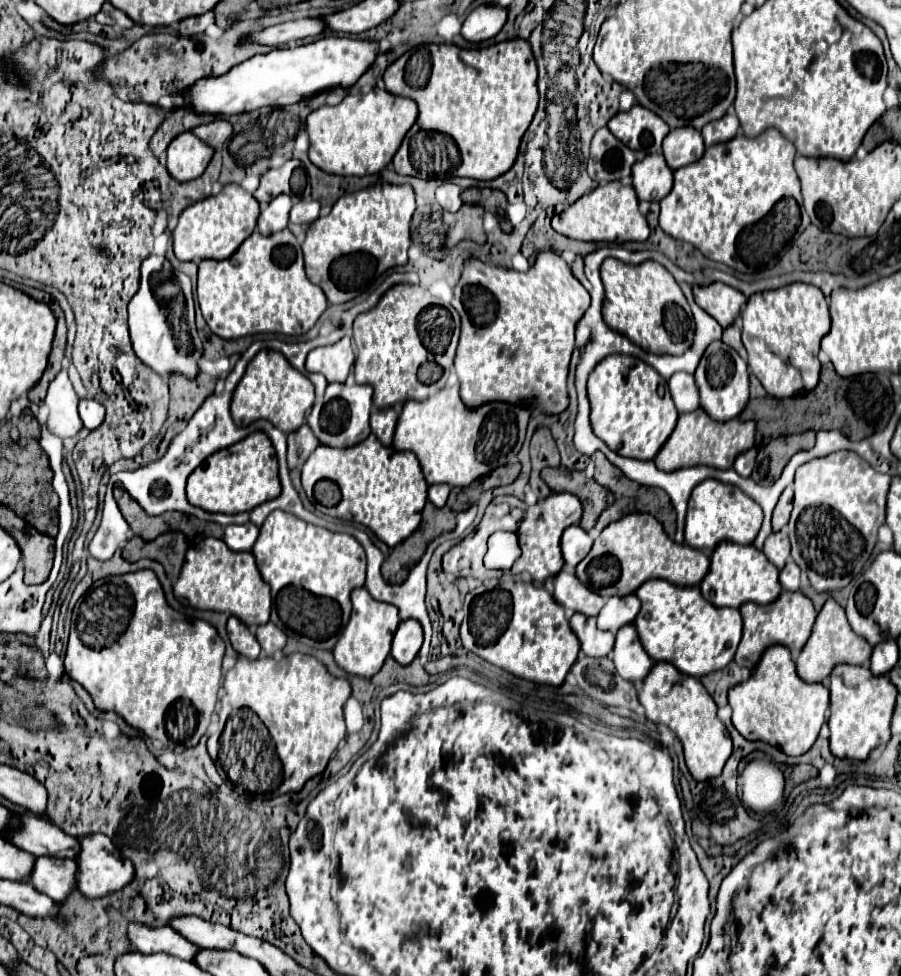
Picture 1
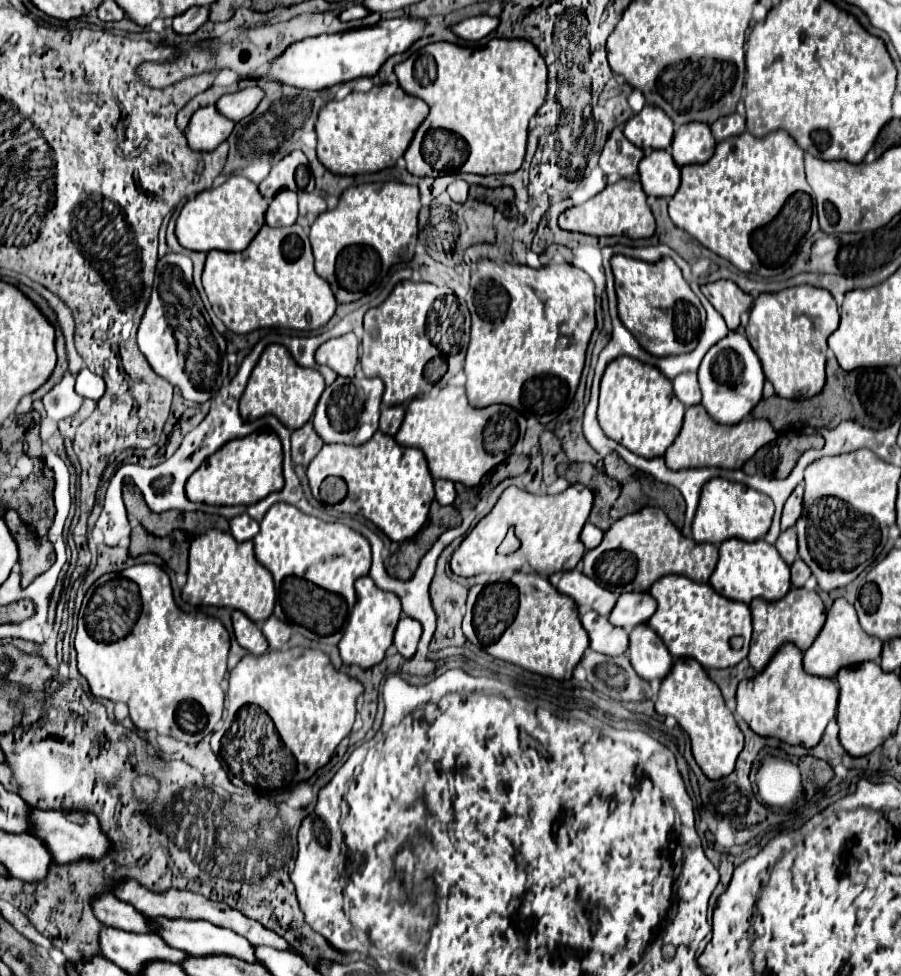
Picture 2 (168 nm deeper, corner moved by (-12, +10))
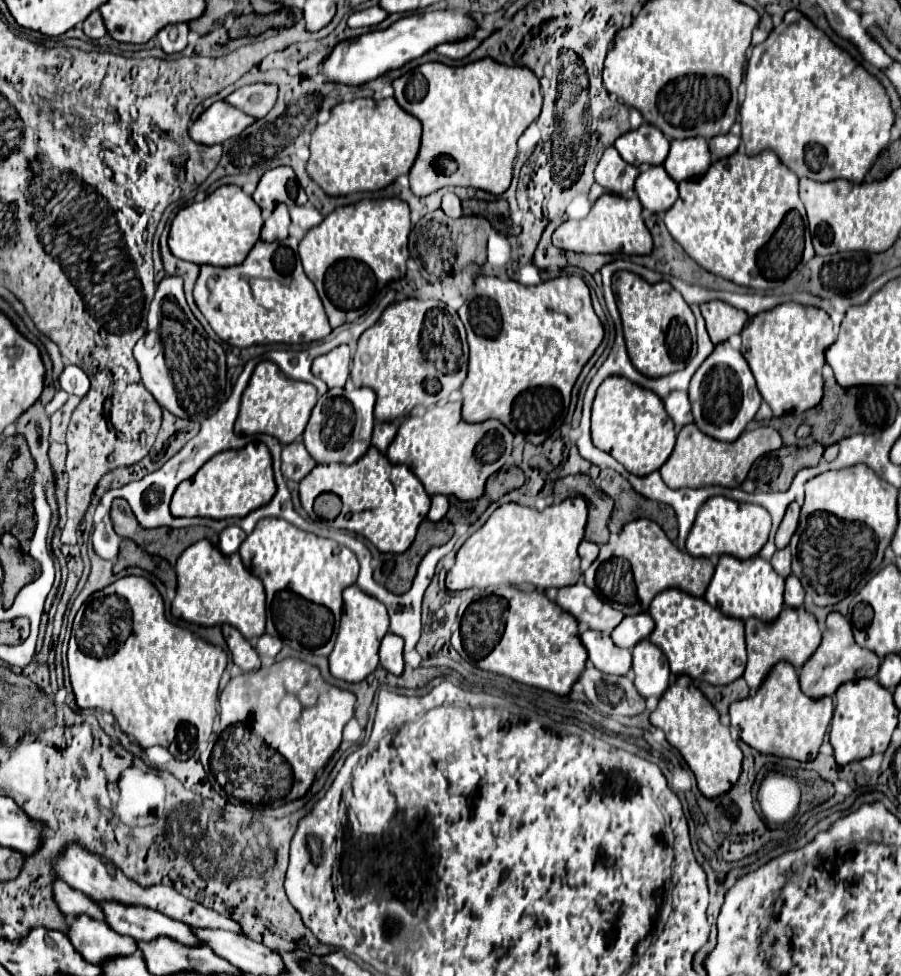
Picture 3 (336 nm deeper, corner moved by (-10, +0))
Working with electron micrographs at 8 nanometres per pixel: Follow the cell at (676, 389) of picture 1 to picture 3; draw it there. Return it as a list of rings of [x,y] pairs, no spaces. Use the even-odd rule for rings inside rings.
[[[673,391],[665,401],[665,411],[669,413],[669,417],[675,423],[675,429],[683,429],[685,425],[693,423],[693,415],[691,415],[691,403],[685,391]]]

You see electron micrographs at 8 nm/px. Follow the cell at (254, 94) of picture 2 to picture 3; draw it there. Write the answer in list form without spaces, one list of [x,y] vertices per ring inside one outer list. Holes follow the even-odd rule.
[[[273,83],[243,85],[237,91],[233,91],[225,101],[231,103],[233,107],[245,111],[247,115],[265,117],[277,101],[277,85],[273,85]]]

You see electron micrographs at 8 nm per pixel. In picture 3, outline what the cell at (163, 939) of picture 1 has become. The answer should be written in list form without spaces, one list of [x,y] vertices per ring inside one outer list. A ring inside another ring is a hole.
[[[53,879],[53,899],[59,907],[59,911],[65,917],[73,917],[73,915],[89,915],[93,919],[101,919],[101,907],[97,903],[93,903],[87,895],[81,895],[81,891],[73,891],[73,887],[69,887],[67,883],[63,883],[61,879]]]

